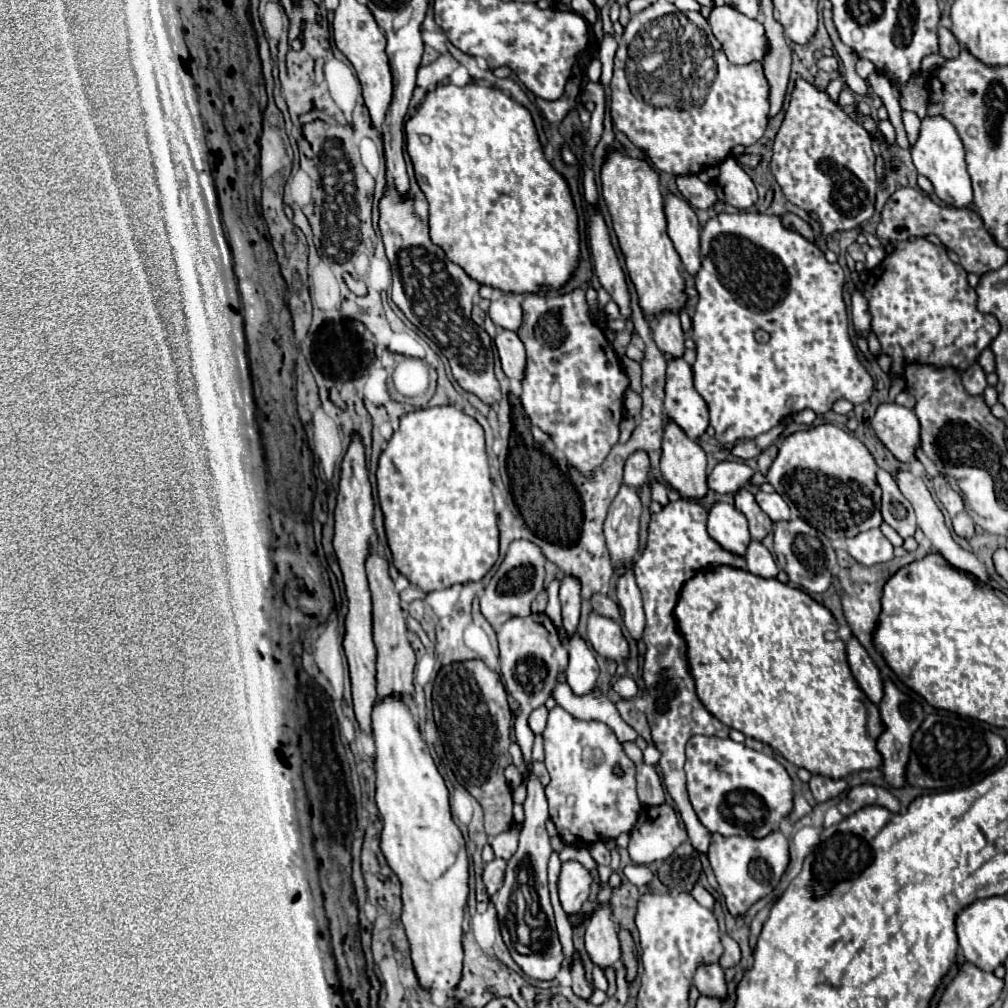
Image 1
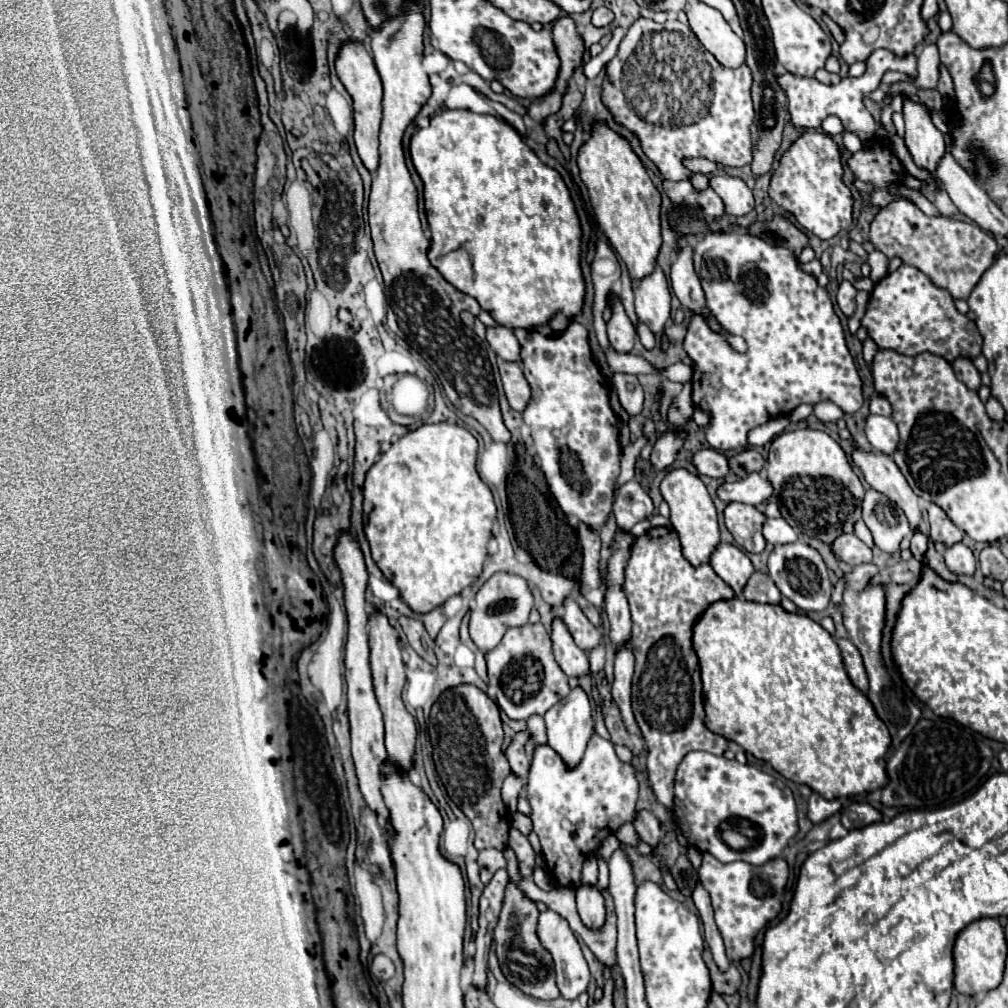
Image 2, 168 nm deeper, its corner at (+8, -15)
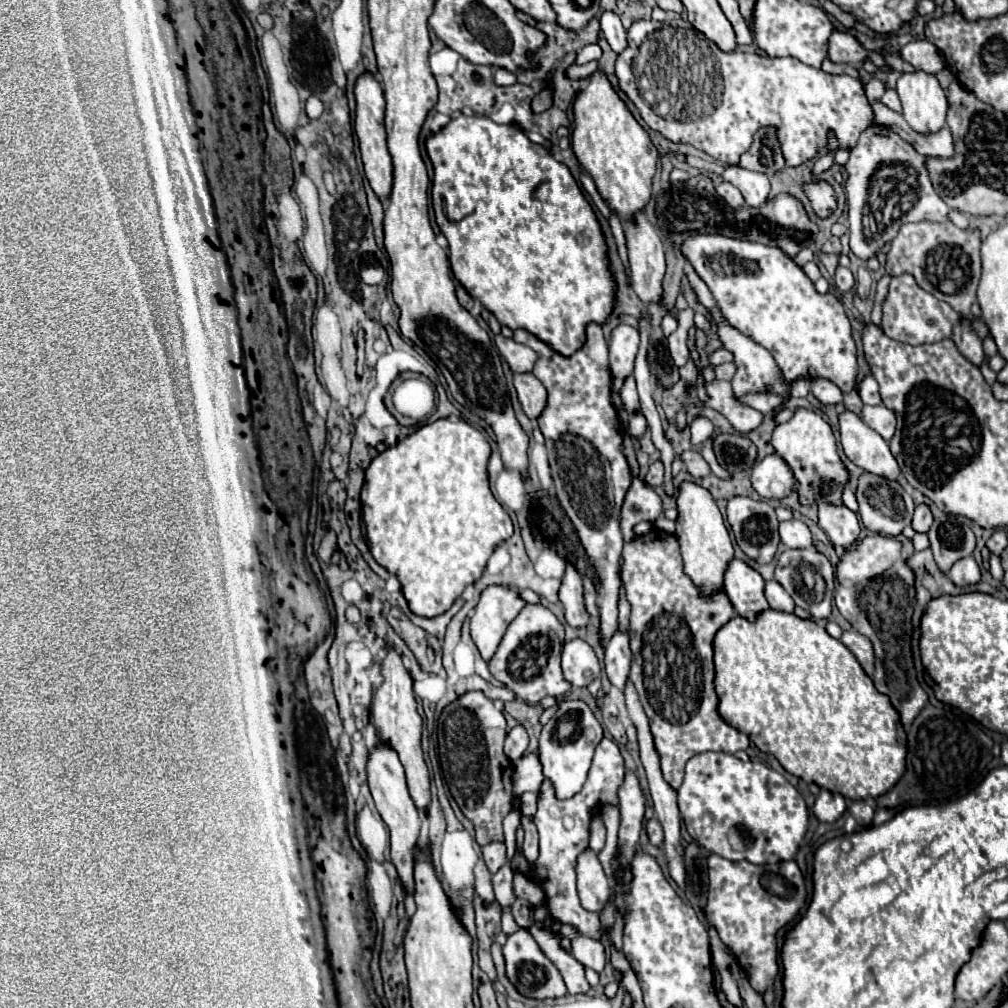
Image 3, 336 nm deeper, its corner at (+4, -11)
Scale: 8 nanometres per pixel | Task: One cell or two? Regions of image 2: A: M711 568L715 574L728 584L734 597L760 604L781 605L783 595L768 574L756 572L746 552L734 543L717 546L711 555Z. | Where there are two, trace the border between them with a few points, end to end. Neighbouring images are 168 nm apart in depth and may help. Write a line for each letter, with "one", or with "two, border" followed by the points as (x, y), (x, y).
A: two, border (755, 572), (745, 582), (741, 590), (742, 597)

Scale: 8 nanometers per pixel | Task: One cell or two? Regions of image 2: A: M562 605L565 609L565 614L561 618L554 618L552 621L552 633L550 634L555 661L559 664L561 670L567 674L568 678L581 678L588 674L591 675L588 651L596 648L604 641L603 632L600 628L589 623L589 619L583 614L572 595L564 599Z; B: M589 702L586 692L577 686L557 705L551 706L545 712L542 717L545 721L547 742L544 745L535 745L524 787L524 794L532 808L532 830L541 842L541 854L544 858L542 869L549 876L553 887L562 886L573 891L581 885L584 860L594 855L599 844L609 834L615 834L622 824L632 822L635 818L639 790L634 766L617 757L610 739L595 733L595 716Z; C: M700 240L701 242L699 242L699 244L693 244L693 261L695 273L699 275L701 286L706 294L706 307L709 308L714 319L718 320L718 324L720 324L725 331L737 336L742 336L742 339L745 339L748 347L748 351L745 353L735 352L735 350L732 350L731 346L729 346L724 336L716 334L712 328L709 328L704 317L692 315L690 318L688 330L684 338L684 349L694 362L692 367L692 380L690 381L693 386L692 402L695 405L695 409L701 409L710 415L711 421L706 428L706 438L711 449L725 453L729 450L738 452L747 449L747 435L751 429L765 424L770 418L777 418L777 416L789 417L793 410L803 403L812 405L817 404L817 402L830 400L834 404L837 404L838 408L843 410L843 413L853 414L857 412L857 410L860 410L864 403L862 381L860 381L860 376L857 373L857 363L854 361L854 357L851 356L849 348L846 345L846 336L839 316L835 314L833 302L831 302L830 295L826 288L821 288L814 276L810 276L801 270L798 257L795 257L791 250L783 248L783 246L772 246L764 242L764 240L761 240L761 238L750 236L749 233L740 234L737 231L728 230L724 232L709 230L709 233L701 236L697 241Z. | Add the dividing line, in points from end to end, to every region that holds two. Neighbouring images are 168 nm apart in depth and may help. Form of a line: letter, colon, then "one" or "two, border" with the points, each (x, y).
A: two, border (560, 618), (572, 639), (587, 651)
B: two, border (594, 732), (588, 739), (583, 755), (574, 768), (569, 768), (545, 743)
C: one

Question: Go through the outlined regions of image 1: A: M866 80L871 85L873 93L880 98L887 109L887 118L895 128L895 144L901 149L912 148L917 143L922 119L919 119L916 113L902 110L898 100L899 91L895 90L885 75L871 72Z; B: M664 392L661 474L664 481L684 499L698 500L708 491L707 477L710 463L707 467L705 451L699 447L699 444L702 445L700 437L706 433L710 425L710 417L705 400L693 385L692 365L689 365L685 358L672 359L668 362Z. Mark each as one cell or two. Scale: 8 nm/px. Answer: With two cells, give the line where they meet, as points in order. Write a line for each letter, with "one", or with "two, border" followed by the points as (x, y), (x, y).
A: two, border (903, 110), (901, 120), (910, 147)
B: two, border (664, 420), (672, 420), (689, 437), (700, 441)

